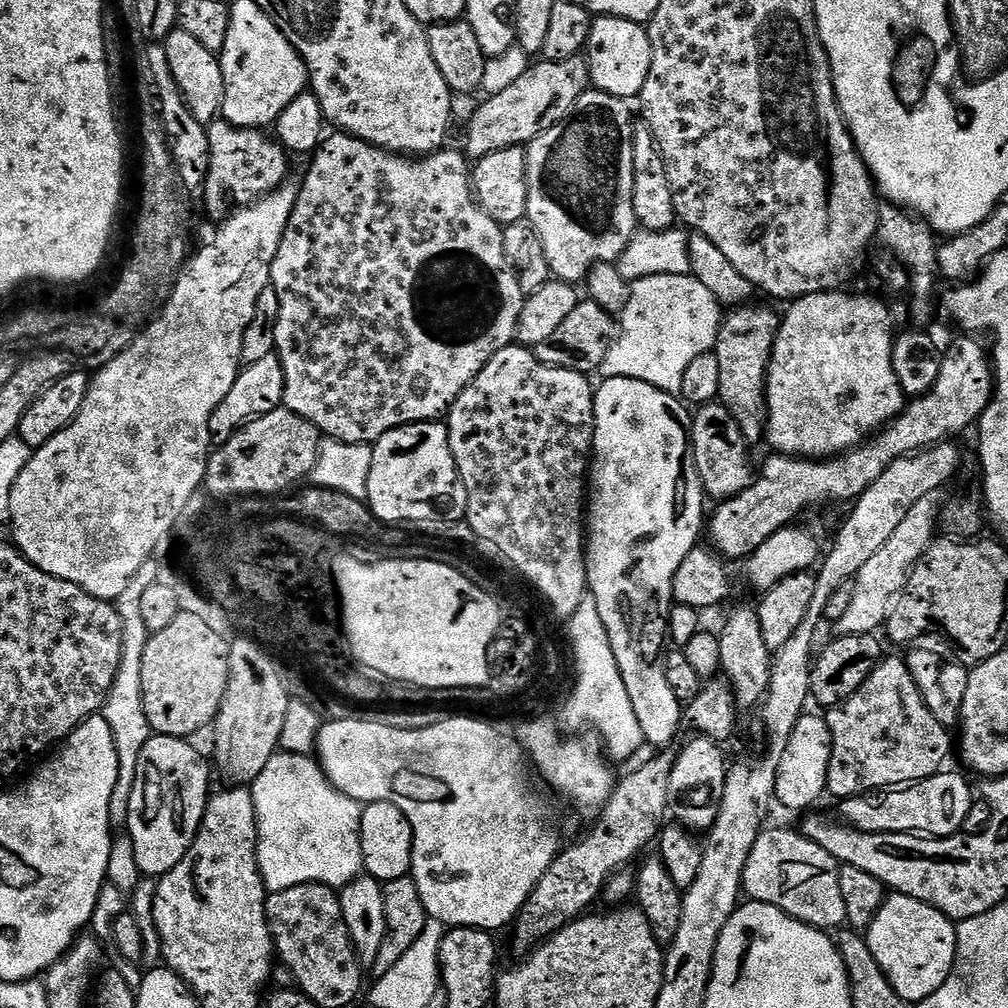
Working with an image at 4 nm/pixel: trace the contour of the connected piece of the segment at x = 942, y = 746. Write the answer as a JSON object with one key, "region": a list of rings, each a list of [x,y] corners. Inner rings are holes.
{"region":[[[885,655],[877,664],[875,670],[870,674],[870,678],[866,678],[866,682],[862,682],[862,686],[858,686],[858,690],[850,698],[846,698],[842,703],[836,705],[835,708],[827,709],[826,719],[829,726],[830,738],[832,739],[832,749],[830,750],[829,774],[827,784],[827,795],[836,796],[837,801],[848,800],[851,796],[861,796],[864,792],[878,792],[881,790],[891,790],[909,784],[916,784],[920,780],[925,780],[931,776],[935,776],[937,772],[945,767],[944,764],[948,760],[948,755],[954,752],[954,736],[949,729],[942,726],[942,722],[938,722],[938,718],[934,718],[934,714],[930,714],[930,710],[926,710],[926,702],[922,702],[922,694],[918,690],[918,686],[914,682],[914,678],[908,669],[907,659],[896,656]]]}

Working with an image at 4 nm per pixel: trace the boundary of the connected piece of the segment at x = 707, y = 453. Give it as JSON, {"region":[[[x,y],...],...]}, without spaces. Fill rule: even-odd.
{"region":[[[713,402],[703,405],[692,418],[692,449],[696,459],[696,469],[700,483],[709,497],[727,498],[746,490],[754,479],[754,468],[748,461],[750,445],[745,440],[738,422],[725,409],[723,404]]]}

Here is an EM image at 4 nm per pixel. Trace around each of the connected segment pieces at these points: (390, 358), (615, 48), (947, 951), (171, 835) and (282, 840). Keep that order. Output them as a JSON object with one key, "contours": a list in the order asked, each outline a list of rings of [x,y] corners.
{"contours":[[[[337,131],[335,135],[329,135],[316,149],[308,173],[304,180],[299,181],[298,202],[290,214],[290,222],[282,234],[278,254],[272,263],[270,286],[278,294],[275,353],[280,357],[286,378],[283,407],[306,418],[325,437],[347,444],[373,445],[378,438],[382,438],[382,434],[401,428],[403,424],[436,422],[447,413],[486,362],[490,362],[498,350],[516,340],[522,293],[502,246],[504,228],[490,218],[490,214],[486,214],[486,210],[482,210],[476,201],[472,191],[470,160],[463,151],[455,152],[451,146],[445,146],[439,152],[413,158],[407,154],[388,152],[346,132]]],[[[596,16],[588,35],[586,59],[588,79],[595,91],[614,94],[626,101],[639,97],[642,86],[646,86],[646,74],[650,74],[652,61],[647,27],[621,16]]],[[[899,894],[889,895],[872,919],[872,925],[866,929],[866,935],[870,954],[874,954],[878,966],[888,976],[890,986],[894,986],[897,994],[908,1001],[909,1005],[919,1006],[926,998],[930,998],[930,994],[934,994],[938,986],[948,981],[956,967],[956,924],[946,914],[921,900]]],[[[153,735],[138,758],[126,827],[137,864],[145,877],[162,877],[186,858],[186,850],[190,850],[200,830],[209,799],[208,768],[199,750],[178,736]]],[[[277,751],[250,785],[256,807],[256,853],[258,866],[269,893],[290,890],[299,884],[325,884],[341,889],[364,872],[360,841],[361,805],[329,782],[328,776],[311,755]]]]}

